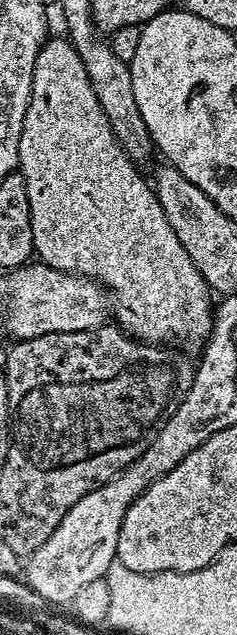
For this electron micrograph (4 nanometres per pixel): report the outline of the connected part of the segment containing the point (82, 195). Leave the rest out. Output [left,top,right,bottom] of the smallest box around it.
[17,39,215,345]

